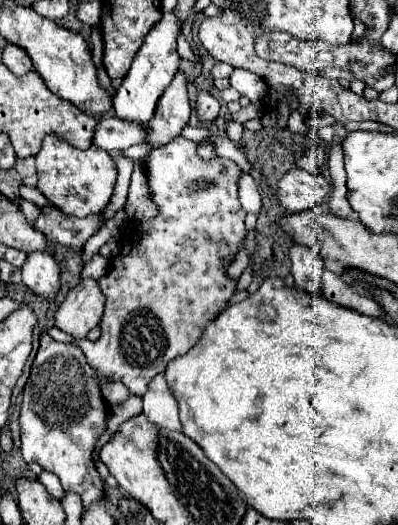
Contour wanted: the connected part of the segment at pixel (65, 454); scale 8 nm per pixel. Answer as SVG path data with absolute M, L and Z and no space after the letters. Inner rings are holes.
M45 332L39 336L39 344L31 376L23 390L19 416L21 454L27 464L37 462L47 472L57 474L63 490L79 494L87 508L91 502L103 498L103 484L91 462L91 452L105 430L107 404L81 348L57 342Z

